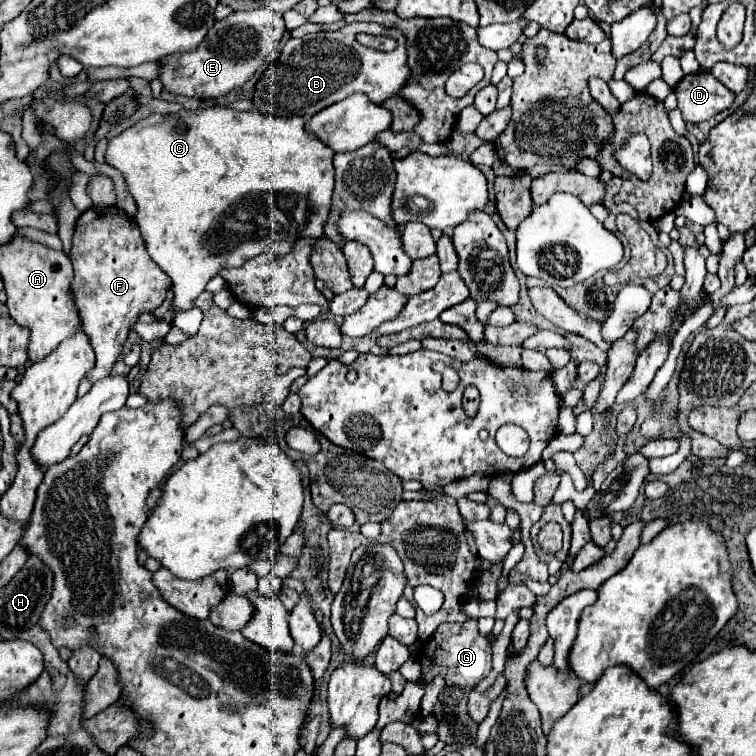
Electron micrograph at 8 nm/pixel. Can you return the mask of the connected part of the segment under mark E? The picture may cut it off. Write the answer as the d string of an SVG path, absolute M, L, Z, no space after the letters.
M236 11L210 27L206 39L198 49L166 55L166 59L160 59L160 73L156 79L166 91L182 97L216 99L228 95L230 91L244 87L252 79L266 57L276 49L284 31L284 19L278 11Z

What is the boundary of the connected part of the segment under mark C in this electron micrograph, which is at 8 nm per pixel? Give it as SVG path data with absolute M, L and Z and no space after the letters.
M208 107L208 109L196 109L196 111L188 111L182 109L180 113L172 113L172 115L150 115L148 119L138 121L136 125L132 125L130 129L126 129L124 133L120 133L118 137L114 137L108 143L108 151L106 151L106 159L112 167L120 169L126 177L128 183L128 191L132 193L136 205L138 205L138 225L146 243L146 249L150 253L150 257L160 265L160 269L172 279L172 291L174 291L174 299L172 299L172 313L178 315L182 311L190 311L194 307L194 299L206 289L206 283L224 267L240 267L244 265L244 261L264 253L274 241L296 241L302 237L320 237L322 227L330 215L330 207L332 207L332 189L334 189L334 165L332 165L332 157L334 151L330 151L330 147L326 147L326 143L322 143L322 139L310 135L310 131L306 131L306 123L303 117L299 115L274 116L262 115L260 111L234 111L230 107Z

